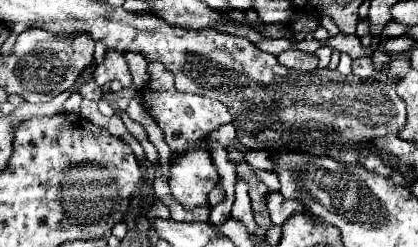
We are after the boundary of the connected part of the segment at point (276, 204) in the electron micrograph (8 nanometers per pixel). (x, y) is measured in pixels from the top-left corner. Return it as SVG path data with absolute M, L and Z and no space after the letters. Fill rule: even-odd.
M270 193L268 195L268 211L272 217L274 225L282 225L286 223L288 217L302 213L302 215L310 215L312 219L316 219L310 209L300 201L300 199L284 199L280 193Z

